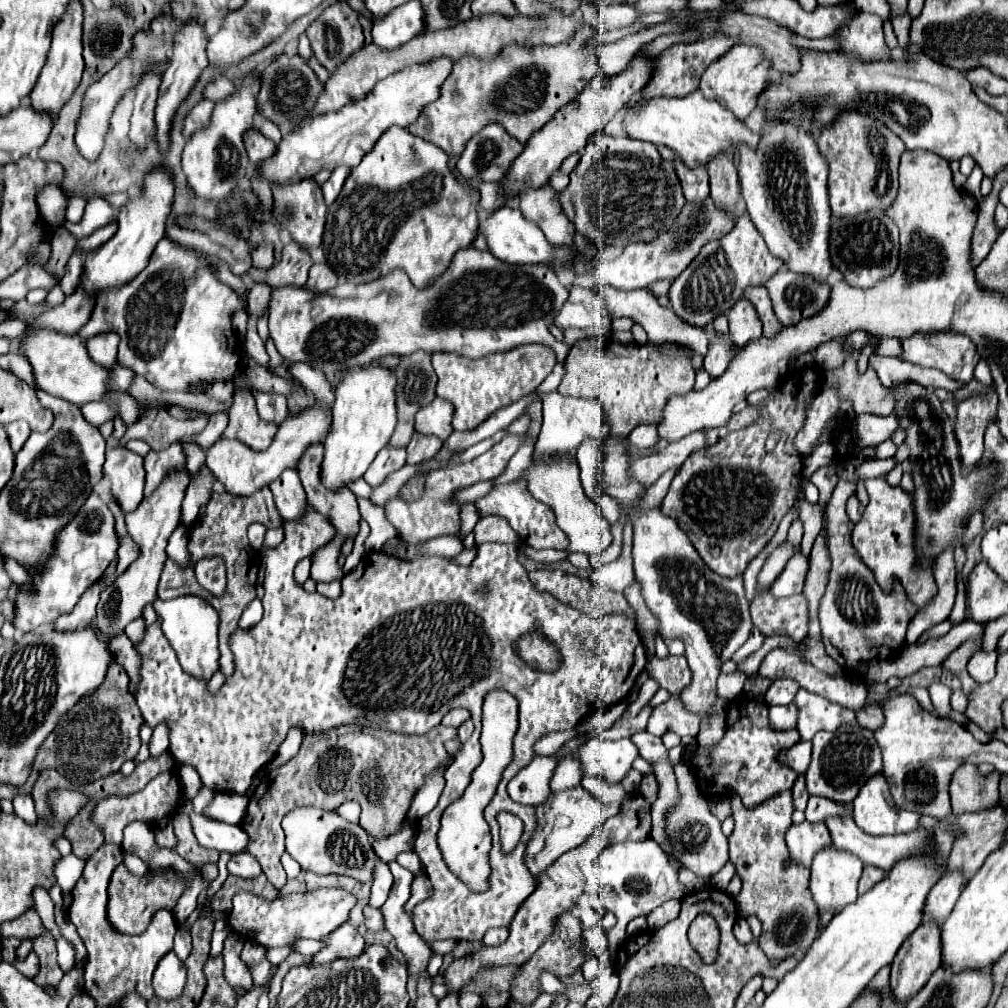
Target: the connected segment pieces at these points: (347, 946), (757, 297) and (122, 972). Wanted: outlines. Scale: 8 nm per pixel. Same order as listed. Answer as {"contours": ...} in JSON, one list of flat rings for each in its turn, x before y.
{"contours":[[[344,923,330,935,328,945,312,957,310,965,330,963,338,957,356,957,364,951,364,947,366,943,364,943,364,937,358,933,358,929,352,927,350,923]],[[760,285,760,287,748,287,748,289,744,291,744,297,746,297,754,307,758,307,758,317,760,317,760,321,762,321,762,325,764,325,764,335,774,335,774,333,778,333,778,329,780,329,782,325,778,323,774,311,772,311,772,301,770,301,770,297,768,297,766,287,764,287,764,285]],[[102,845,86,863,82,877,72,889,72,905,68,909,70,921,78,927,80,937,88,949,88,961,84,965,84,993,90,995,98,1007,118,1007,126,995,142,993,142,999,152,999,152,973,160,957,172,949,172,939,178,931,174,913,168,909,158,911,150,927,140,935,120,935,116,933,106,919,108,903,108,881,114,867,122,863,122,849,118,845]]]}

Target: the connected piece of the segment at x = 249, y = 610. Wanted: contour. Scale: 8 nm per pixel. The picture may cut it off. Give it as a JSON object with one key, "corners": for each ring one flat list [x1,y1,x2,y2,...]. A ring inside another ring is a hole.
{"corners":[[255,598,242,613,238,625,244,629,254,626,262,619,263,612,264,609,261,600]]}

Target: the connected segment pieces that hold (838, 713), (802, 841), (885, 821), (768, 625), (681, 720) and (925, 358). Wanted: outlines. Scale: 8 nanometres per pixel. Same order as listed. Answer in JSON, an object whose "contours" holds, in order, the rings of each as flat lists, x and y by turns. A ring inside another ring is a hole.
{"contours":[[[798,689,794,697,794,705,798,707,798,733,802,739,812,741,818,731,834,731,844,723,856,723,856,713,844,709,838,703,832,703,816,693,806,689]],[[800,823,792,825,786,833,786,845,790,849,790,857,804,867,812,865,812,859,818,851,832,847,830,831,824,823]],[[882,773,872,775,854,799,854,821,870,835,910,833,920,827,922,815,898,809]],[[764,591,750,611,754,627,762,629,766,635,776,635,782,631,796,643,806,637,806,599,778,601,770,597,770,591]],[[670,697,666,703,658,705,652,711,646,731,654,733,658,737,662,737,668,731,672,731,680,737,688,737,688,735,696,737,698,735,698,717,690,717,690,713,686,713,686,709,678,697]],[[916,333,914,337,904,339,902,345,904,361,916,363,920,367,940,369,960,383,970,381,972,371,980,361,974,343,966,335,944,337,944,333,940,333,938,337,926,337]]]}

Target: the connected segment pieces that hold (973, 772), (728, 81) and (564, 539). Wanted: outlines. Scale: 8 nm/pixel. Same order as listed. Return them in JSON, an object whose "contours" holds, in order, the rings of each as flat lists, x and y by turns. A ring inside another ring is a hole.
{"contours":[[[962,765,950,781,954,815,978,813,998,805,998,781,1000,773,996,769,988,775,982,775,974,765]],[[734,45,718,61,714,61,712,65,706,67,706,71,700,77,700,91,706,99,716,99,724,109,732,111,734,117,742,121,756,107,758,93,770,81,768,67,770,67,770,61,764,57,764,53,758,47]],[[524,477,516,479,508,485,494,485,490,489,490,493,480,497,474,505,478,507,480,517,486,517,486,515,504,517,510,523,510,527,520,535,520,539,526,545,530,545,532,549,566,549,570,543,568,535,558,527,552,507,548,507,546,503,536,501,532,497,532,493,528,491,528,481],[528,537,530,537,530,541,528,541]]]}

